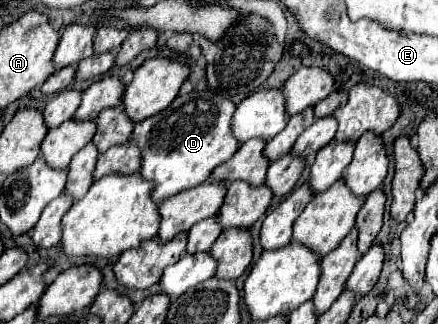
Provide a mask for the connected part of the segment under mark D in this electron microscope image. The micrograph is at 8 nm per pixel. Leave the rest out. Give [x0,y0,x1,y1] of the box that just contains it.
[130,90,240,202]

